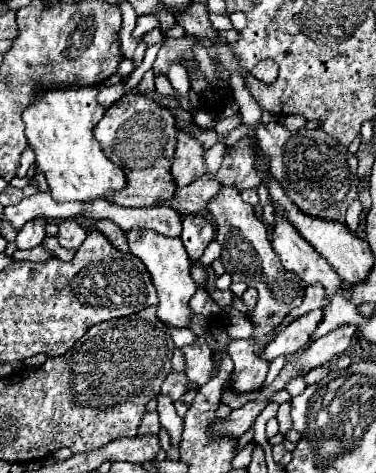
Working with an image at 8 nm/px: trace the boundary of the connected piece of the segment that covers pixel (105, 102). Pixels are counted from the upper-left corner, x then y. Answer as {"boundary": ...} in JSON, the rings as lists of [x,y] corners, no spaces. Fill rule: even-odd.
{"boundary":[[[130,75],[123,77],[119,83],[113,86],[106,86],[105,84],[100,84],[98,86],[99,93],[97,95],[97,100],[105,109],[108,109],[110,105],[113,105],[118,99],[121,99],[124,94],[123,84]]]}

